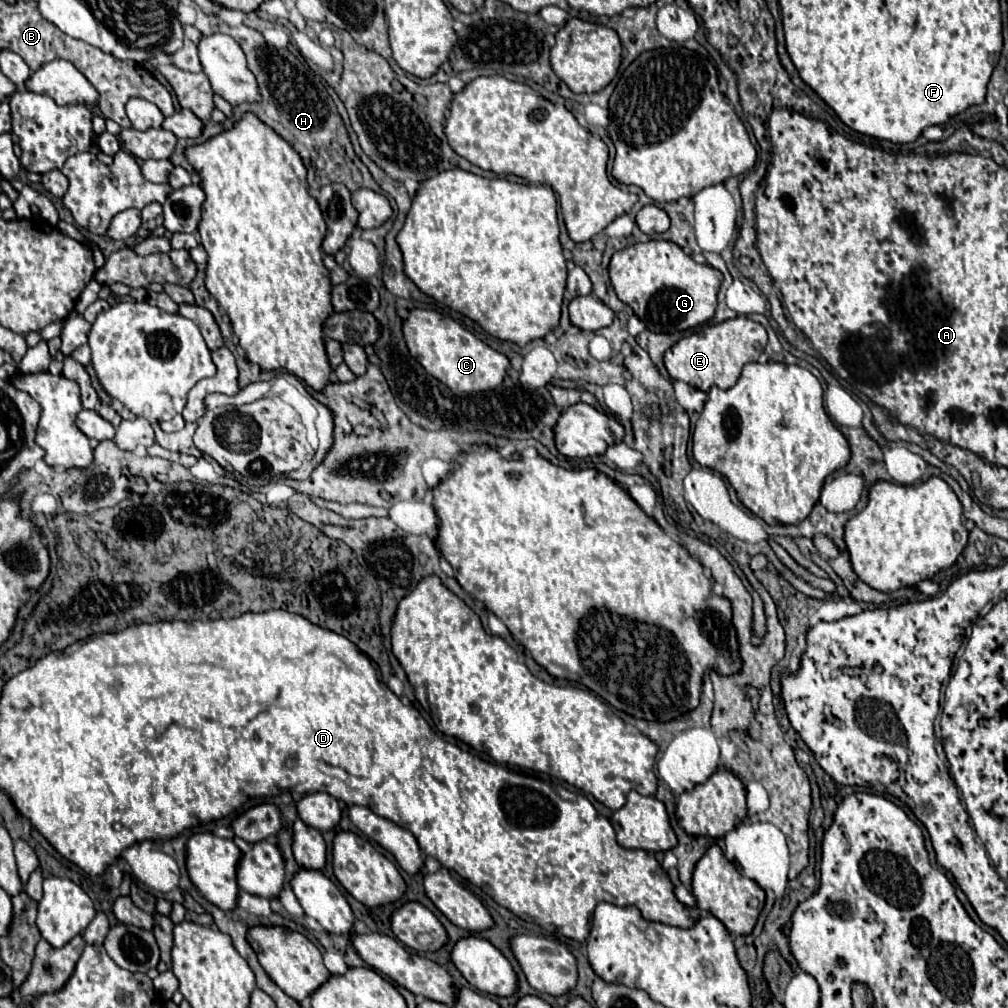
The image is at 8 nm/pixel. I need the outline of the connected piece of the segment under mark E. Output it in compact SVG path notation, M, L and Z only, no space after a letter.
M737 316L721 324L703 328L687 338L681 338L671 350L665 352L665 366L673 380L681 380L707 392L711 386L729 390L741 376L741 368L749 362L757 362L767 346L767 332L761 324L747 316Z

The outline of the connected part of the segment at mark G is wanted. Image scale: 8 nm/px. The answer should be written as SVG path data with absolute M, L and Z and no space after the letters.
M649 240L613 254L609 264L611 286L621 302L631 306L635 316L651 332L673 334L709 322L717 308L721 272L709 264L697 264L677 244Z

